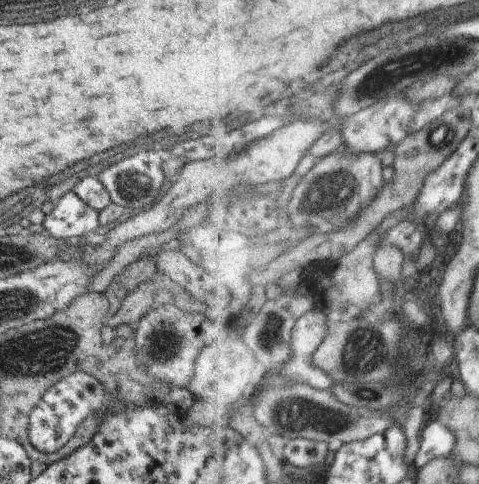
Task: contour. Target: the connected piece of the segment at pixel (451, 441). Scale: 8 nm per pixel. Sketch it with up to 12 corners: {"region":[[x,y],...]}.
{"region":[[440,420],[426,421],[416,466],[450,456],[456,435]]}

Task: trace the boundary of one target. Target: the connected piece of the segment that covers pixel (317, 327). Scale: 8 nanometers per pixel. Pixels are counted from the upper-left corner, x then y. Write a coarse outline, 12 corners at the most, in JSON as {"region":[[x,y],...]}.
{"region":[[316,305],[297,322],[284,376],[320,390],[334,377],[316,364],[331,317]]}

